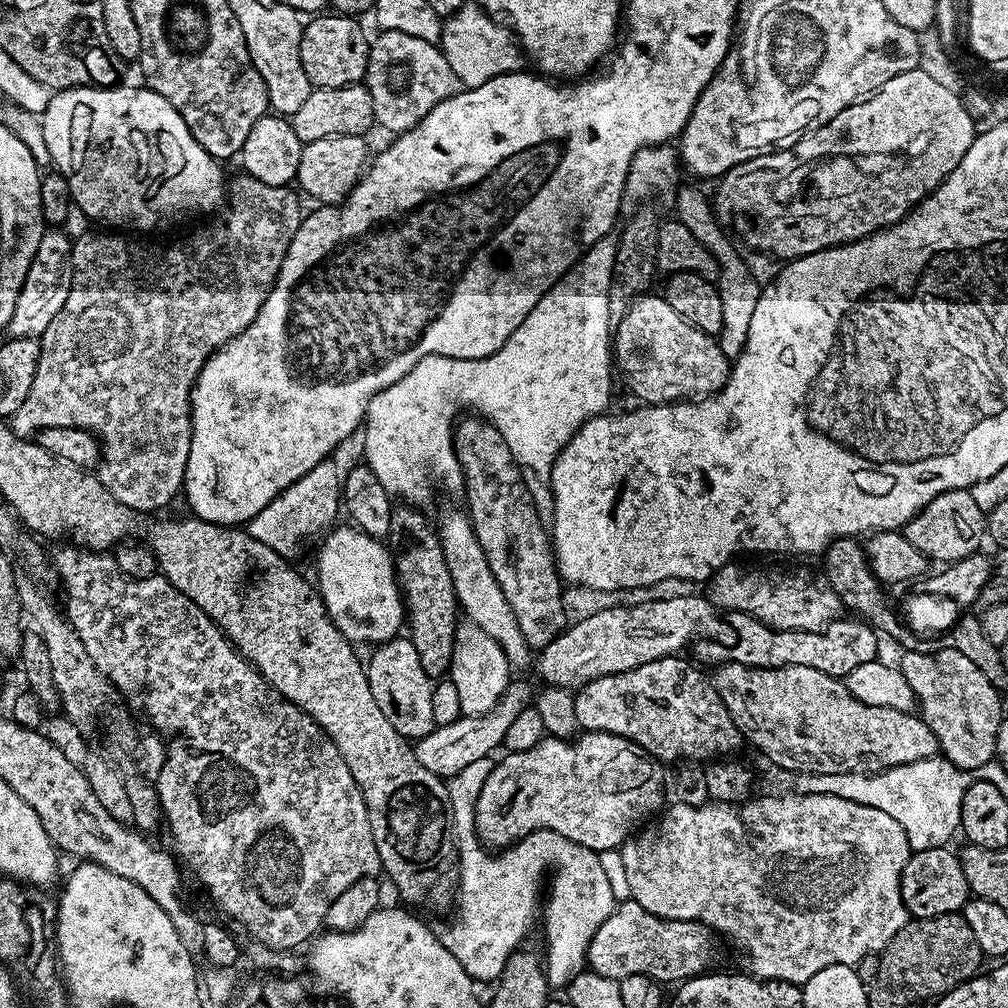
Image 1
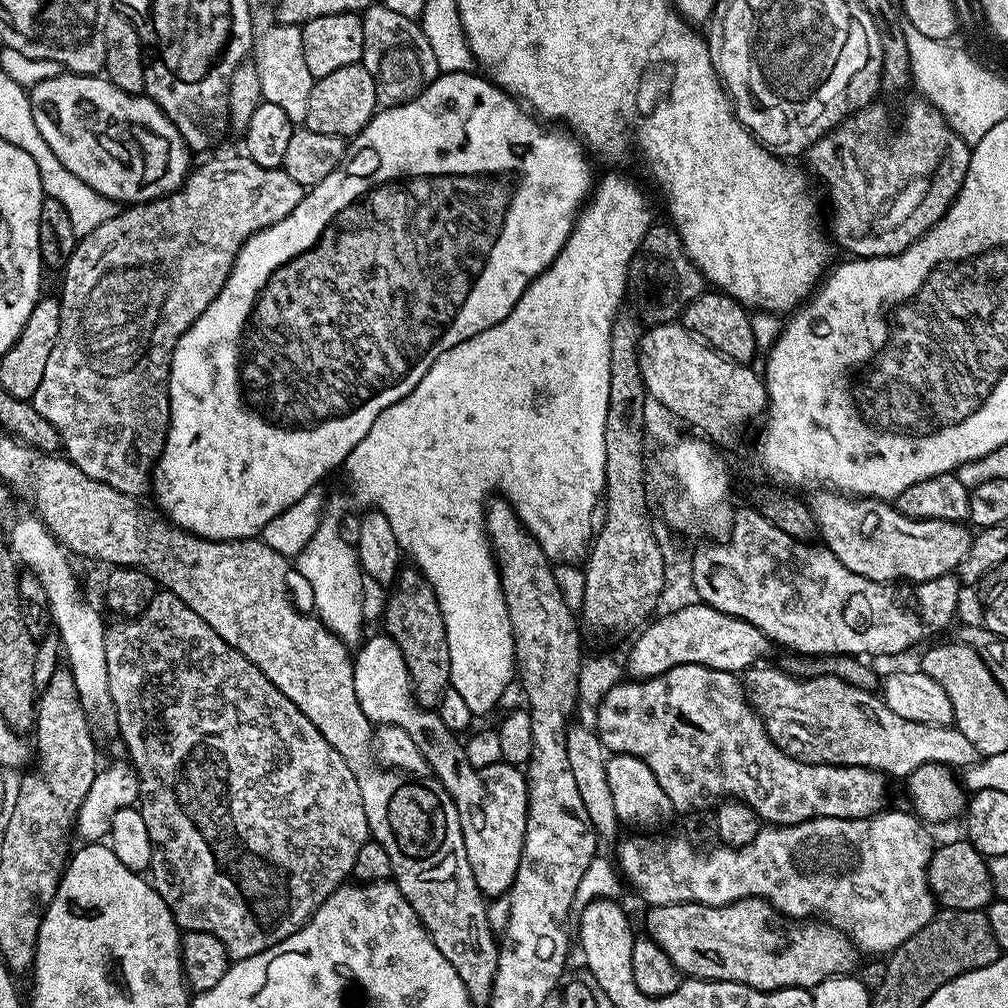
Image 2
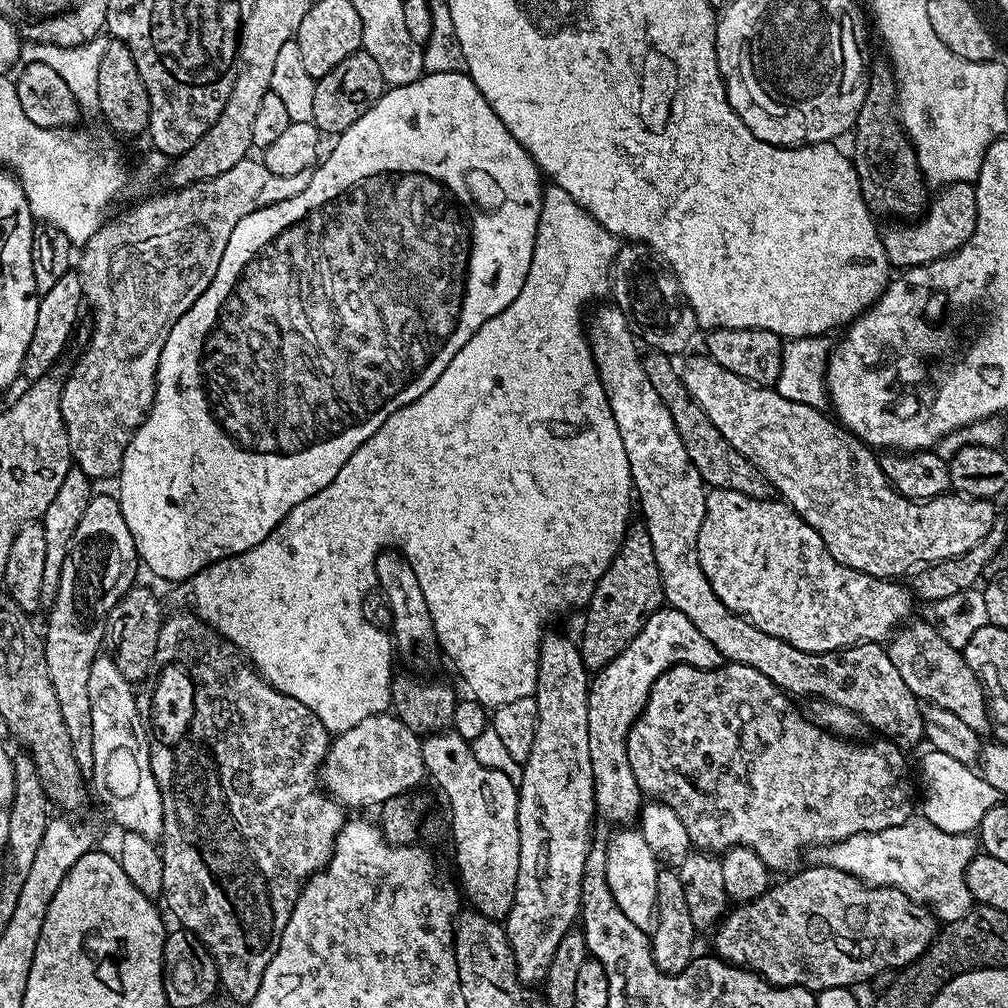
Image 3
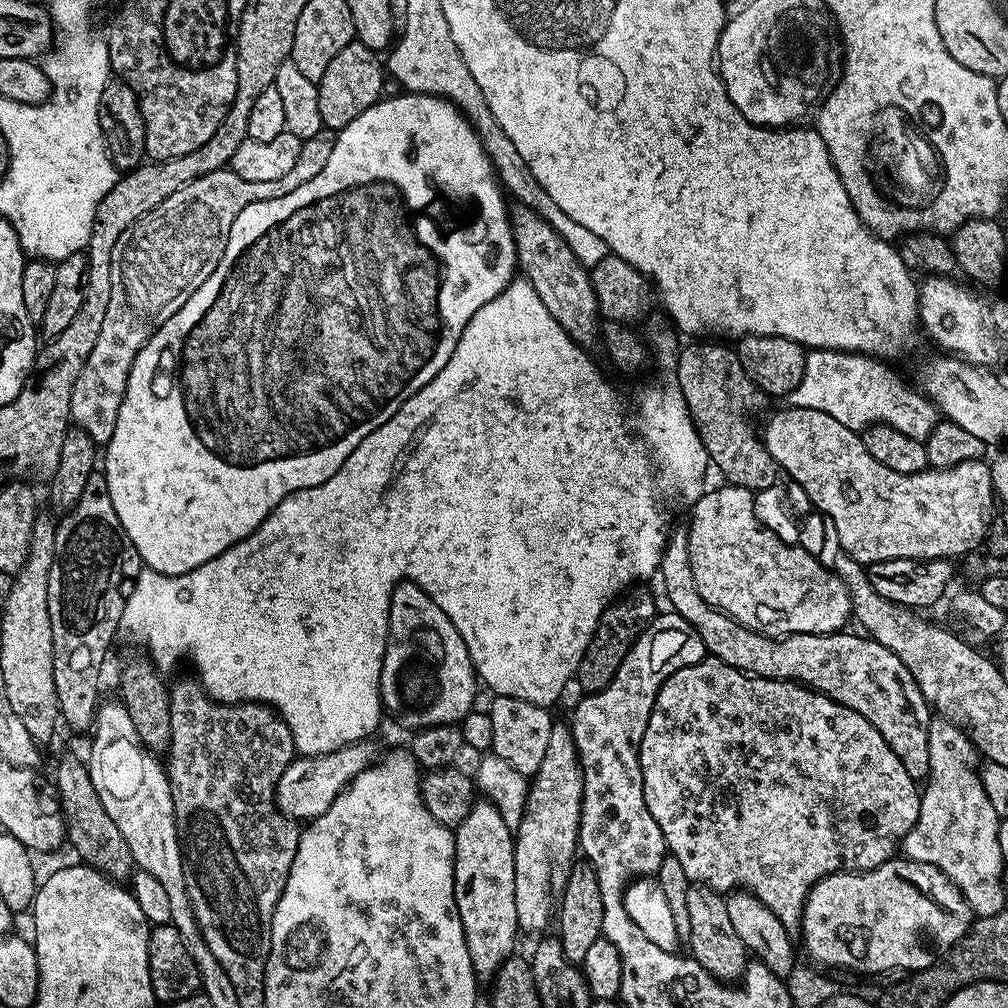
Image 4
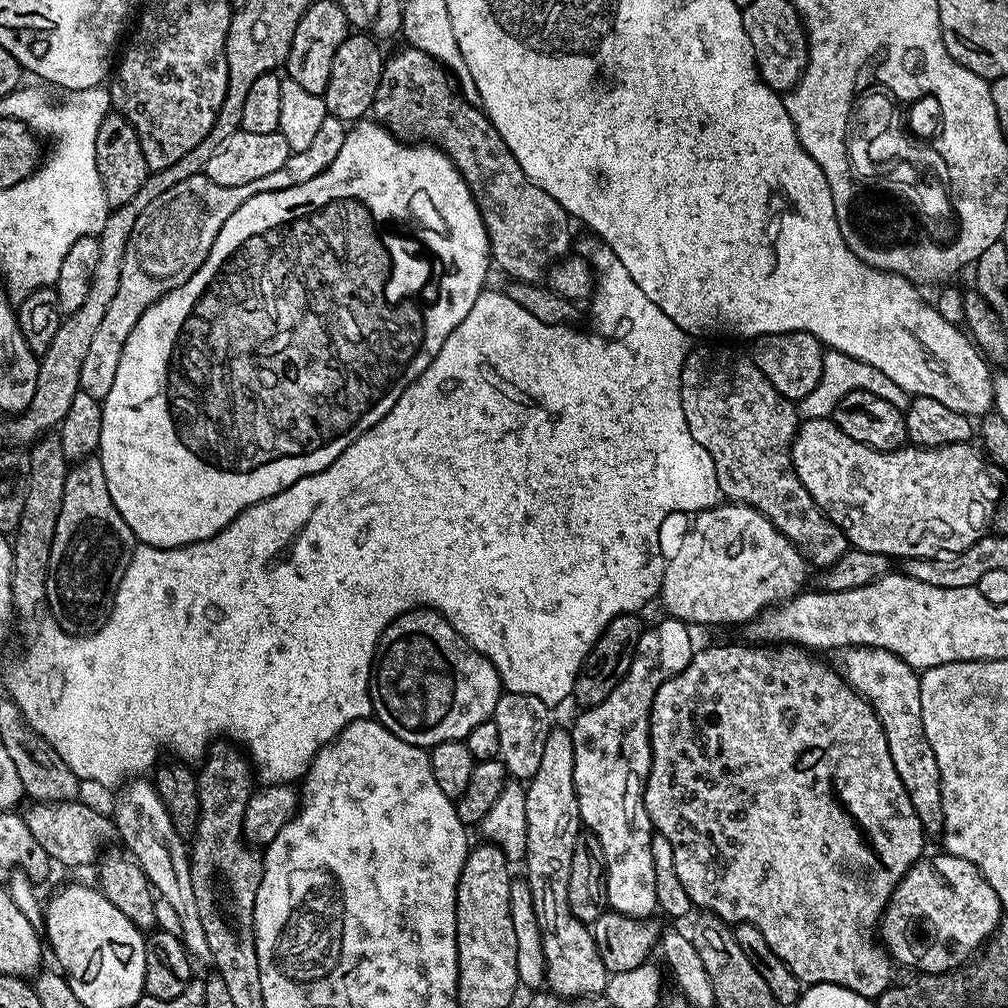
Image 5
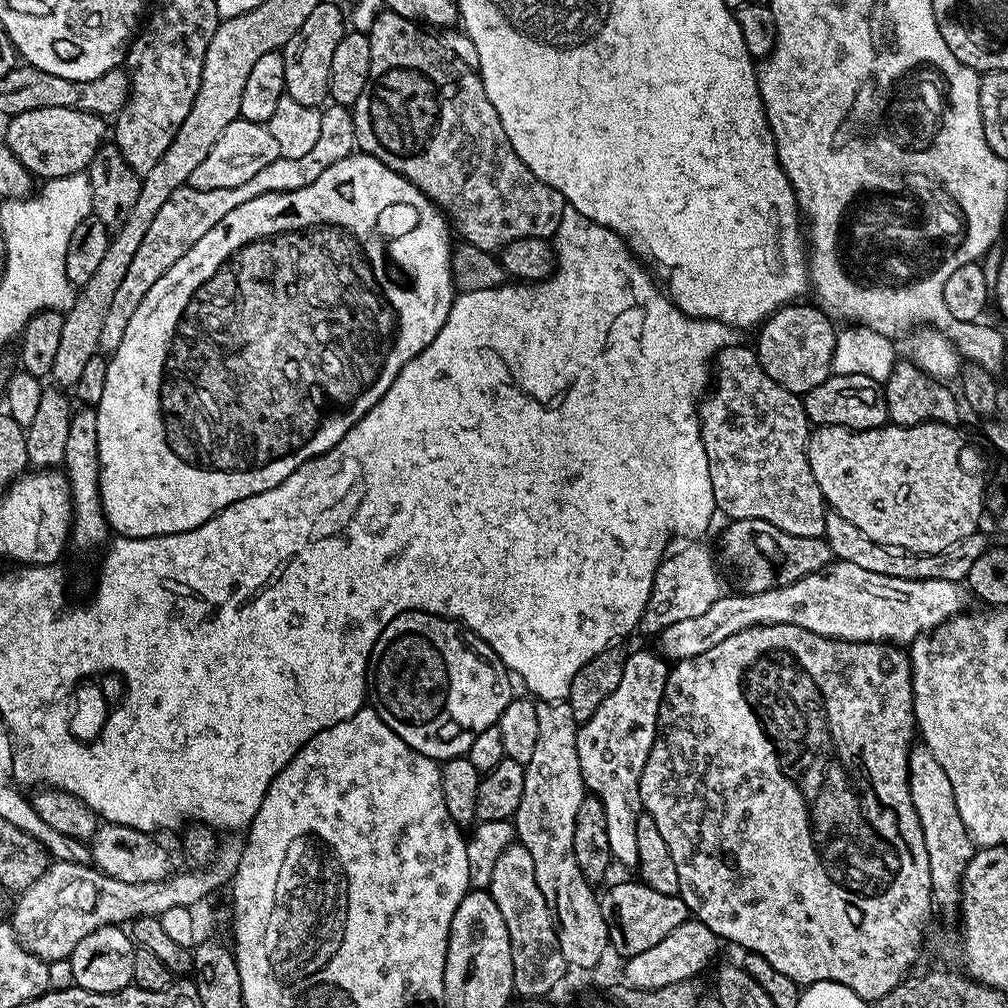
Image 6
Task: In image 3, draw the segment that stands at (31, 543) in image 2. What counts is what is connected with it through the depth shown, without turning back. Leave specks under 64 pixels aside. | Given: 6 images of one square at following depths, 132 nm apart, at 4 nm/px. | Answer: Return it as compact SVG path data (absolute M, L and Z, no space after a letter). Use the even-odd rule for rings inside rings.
M99 655L90 666L90 722L94 726L94 766L90 780L104 791L104 804L124 832L142 834L142 838L156 842L164 829L162 794L154 770L150 770L146 721L137 697L132 697L132 688L109 655Z

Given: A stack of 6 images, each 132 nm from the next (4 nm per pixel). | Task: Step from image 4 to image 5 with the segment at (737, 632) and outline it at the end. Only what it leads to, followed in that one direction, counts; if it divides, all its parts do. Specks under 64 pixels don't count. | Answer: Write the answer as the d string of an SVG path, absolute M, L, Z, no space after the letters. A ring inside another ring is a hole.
M838 648L834 656L834 667L840 677L872 707L878 722L882 722L898 778L902 778L902 786L910 798L910 806L914 806L914 814L918 814L918 822L925 833L939 833L944 827L942 786L938 758L934 758L934 750L930 750L930 742L922 726L922 698L917 669L911 668L902 662L902 658L890 654L885 648Z

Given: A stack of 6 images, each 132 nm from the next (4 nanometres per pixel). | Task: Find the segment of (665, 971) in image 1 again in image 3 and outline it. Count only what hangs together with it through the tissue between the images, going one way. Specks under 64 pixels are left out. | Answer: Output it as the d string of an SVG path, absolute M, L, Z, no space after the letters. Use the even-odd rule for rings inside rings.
M815 867L804 868L801 872L793 871L791 873L793 876L789 880L784 880L781 884L773 883L768 891L762 893L757 900L737 903L714 928L714 934L716 934L715 955L719 959L728 961L729 964L735 964L759 974L763 980L768 981L770 984L775 984L778 988L802 986L814 993L818 993L827 988L852 988L860 983L863 985L872 976L878 974L879 971L890 970L892 968L895 970L905 968L907 964L918 959L930 946L930 942L935 938L938 931L938 921L925 905L916 903L906 893L897 888L869 886L860 881L856 876L846 874L837 868Z

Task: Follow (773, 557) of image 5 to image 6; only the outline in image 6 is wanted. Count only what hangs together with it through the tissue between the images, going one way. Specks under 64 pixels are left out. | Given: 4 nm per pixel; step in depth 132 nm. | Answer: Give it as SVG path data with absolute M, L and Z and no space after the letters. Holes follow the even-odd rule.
M700 542L685 543L688 544L685 548L678 549L676 553L673 551L661 560L654 574L654 586L646 602L646 610L642 610L639 626L641 633L655 637L666 630L666 626L674 626L674 622L683 622L685 618L695 618L718 602L722 588L720 576L716 573L716 560L706 545L696 543Z

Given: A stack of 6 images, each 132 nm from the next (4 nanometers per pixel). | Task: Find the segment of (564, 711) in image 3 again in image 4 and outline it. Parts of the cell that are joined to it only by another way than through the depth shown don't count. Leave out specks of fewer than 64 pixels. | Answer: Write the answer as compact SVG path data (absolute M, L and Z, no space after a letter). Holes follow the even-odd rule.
M553 723L550 743L542 766L530 777L528 801L522 822L514 830L514 910L518 910L518 929L540 932L554 920L552 892L563 893L564 884L578 856L580 807L584 793L584 775L571 727Z

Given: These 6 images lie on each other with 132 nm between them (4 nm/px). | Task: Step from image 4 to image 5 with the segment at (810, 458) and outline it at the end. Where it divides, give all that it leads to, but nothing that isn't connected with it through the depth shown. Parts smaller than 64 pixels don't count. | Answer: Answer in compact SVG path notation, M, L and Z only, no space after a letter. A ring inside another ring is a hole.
M805 419L799 425L796 436L793 438L792 458L794 470L797 471L798 478L802 485L810 492L811 498L821 509L821 511L844 532L849 545L854 548L861 548L874 554L882 554L889 558L943 558L949 554L955 554L966 550L974 542L978 542L981 536L985 535L992 518L992 506L997 499L998 492L992 489L992 480L988 477L988 472L984 469L985 461L981 453L972 449L971 443L951 444L941 448L917 448L915 446L905 446L896 448L892 452L874 450L862 442L854 442L854 438L847 436L840 427L832 423L831 419L810 420Z

